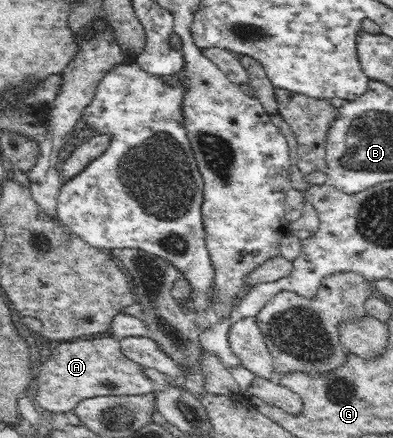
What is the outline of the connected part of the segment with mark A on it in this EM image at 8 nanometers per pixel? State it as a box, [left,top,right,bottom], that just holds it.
[35,336,158,416]

